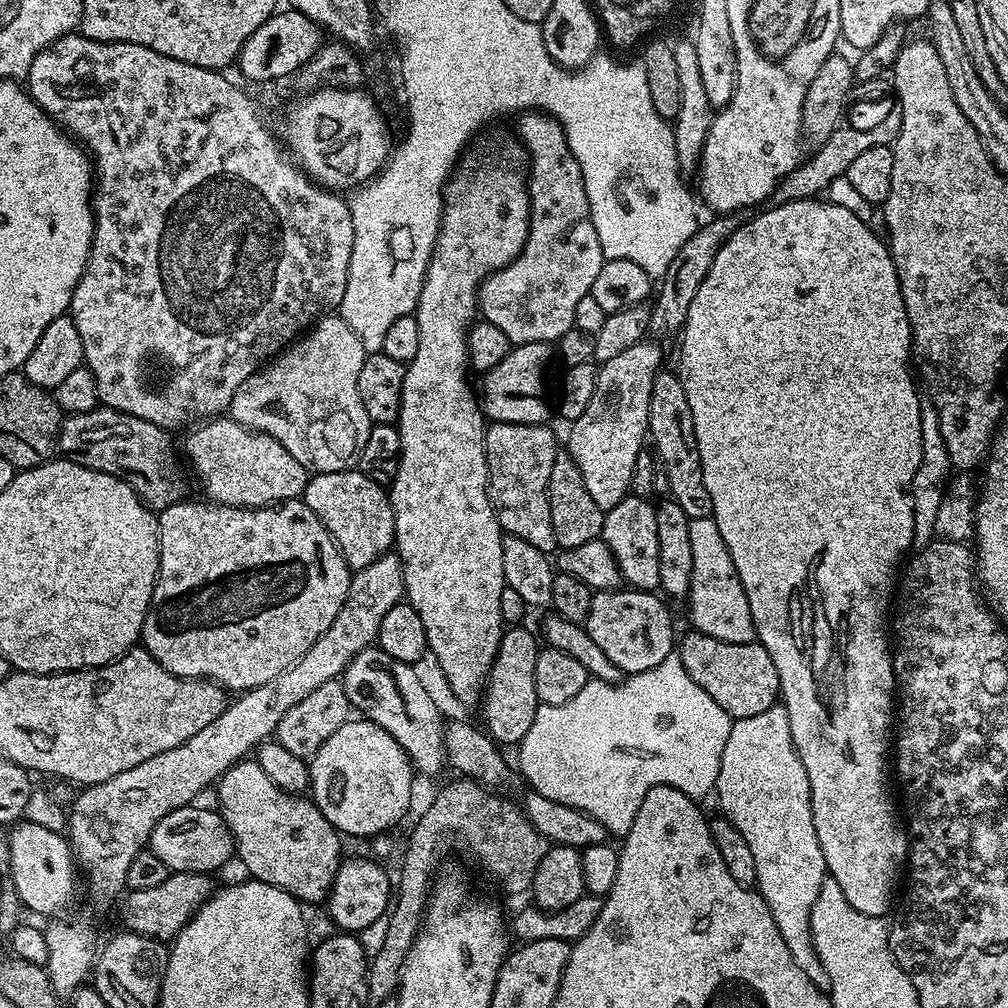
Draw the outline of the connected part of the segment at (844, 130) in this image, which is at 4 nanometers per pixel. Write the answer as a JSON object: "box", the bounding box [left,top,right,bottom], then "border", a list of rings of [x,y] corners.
{"box":[770,91,902,205],"border":[[[895,91],[880,92],[869,100],[860,100],[851,105],[850,115],[846,122],[834,130],[834,134],[824,144],[815,149],[812,157],[805,159],[800,167],[783,180],[772,191],[770,200],[773,205],[794,202],[795,200],[810,200],[819,197],[836,179],[843,177],[848,171],[850,162],[862,154],[862,150],[870,150],[870,146],[879,144],[891,145],[895,141],[898,130],[902,126],[902,106]]]}

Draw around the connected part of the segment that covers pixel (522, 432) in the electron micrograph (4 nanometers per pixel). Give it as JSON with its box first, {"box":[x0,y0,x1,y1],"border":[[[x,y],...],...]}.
{"box":[484,423,558,554],"border":[[[489,423],[484,433],[484,457],[488,463],[488,496],[501,529],[509,536],[522,538],[522,542],[530,542],[530,546],[552,554],[558,545],[550,522],[548,483],[558,445],[548,427],[547,423]]]}

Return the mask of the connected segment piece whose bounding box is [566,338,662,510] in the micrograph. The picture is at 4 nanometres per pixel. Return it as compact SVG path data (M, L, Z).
M645 338L630 346L623 354L603 361L596 374L594 398L590 398L590 406L586 406L586 414L582 418L571 421L568 432L566 451L574 458L578 470L582 470L582 482L586 482L586 491L590 498L598 502L605 510L618 506L625 496L629 495L634 474L634 462L638 462L638 454L646 444L648 436L648 407L650 406L650 390L654 378L662 371L660 364L660 348L651 339Z

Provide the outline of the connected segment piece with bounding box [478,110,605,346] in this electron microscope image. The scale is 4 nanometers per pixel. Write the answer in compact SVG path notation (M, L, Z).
M528 110L519 117L519 139L528 150L530 175L528 177L528 197L530 198L530 230L526 246L505 268L491 272L478 289L478 312L489 320L514 346L542 342L552 344L560 340L566 330L575 328L574 310L582 298L590 295L594 278L602 270L605 259L602 242L598 242L598 230L590 218L590 202L586 198L586 186L582 170L566 142L564 127L547 112Z

